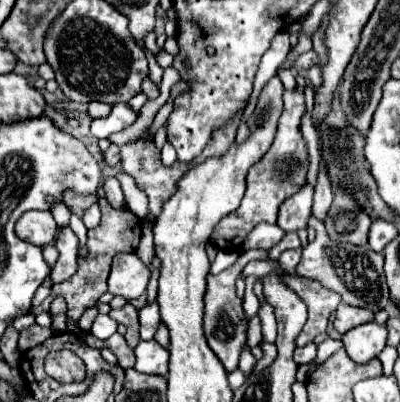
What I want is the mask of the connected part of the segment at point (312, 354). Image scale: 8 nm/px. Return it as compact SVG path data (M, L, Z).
M311 342L307 344L307 346L303 346L303 348L297 348L295 350L295 354L293 354L293 360L301 366L301 364L309 364L309 362L313 362L316 357L317 352L317 344Z

